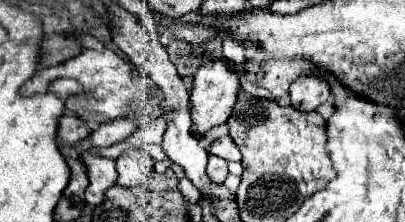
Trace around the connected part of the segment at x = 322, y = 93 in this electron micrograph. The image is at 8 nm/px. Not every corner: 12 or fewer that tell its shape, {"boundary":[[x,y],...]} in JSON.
{"boundary":[[320,75],[290,85],[290,105],[316,111],[332,97]]}

